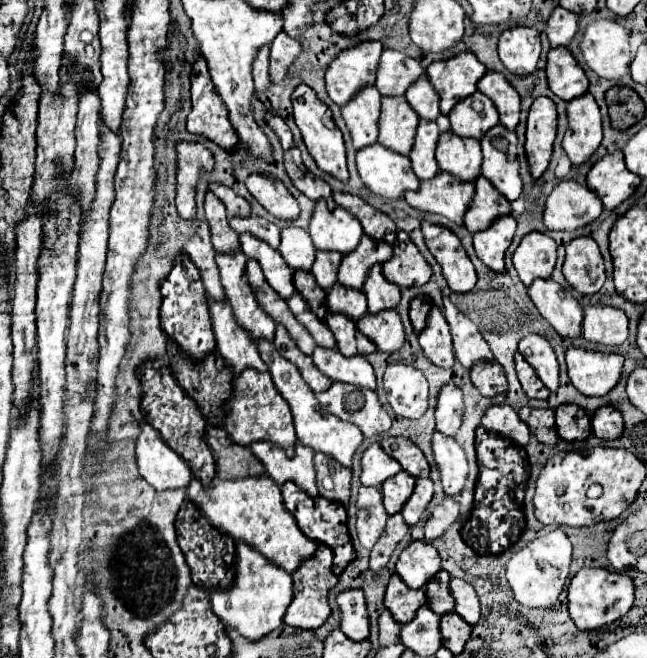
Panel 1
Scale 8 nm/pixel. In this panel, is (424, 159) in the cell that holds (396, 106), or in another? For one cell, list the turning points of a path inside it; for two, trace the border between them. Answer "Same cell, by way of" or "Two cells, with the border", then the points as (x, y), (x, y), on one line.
Two cells, with the border (409, 156), (409, 153), (413, 148), (413, 143), (415, 140), (415, 135), (420, 120)

